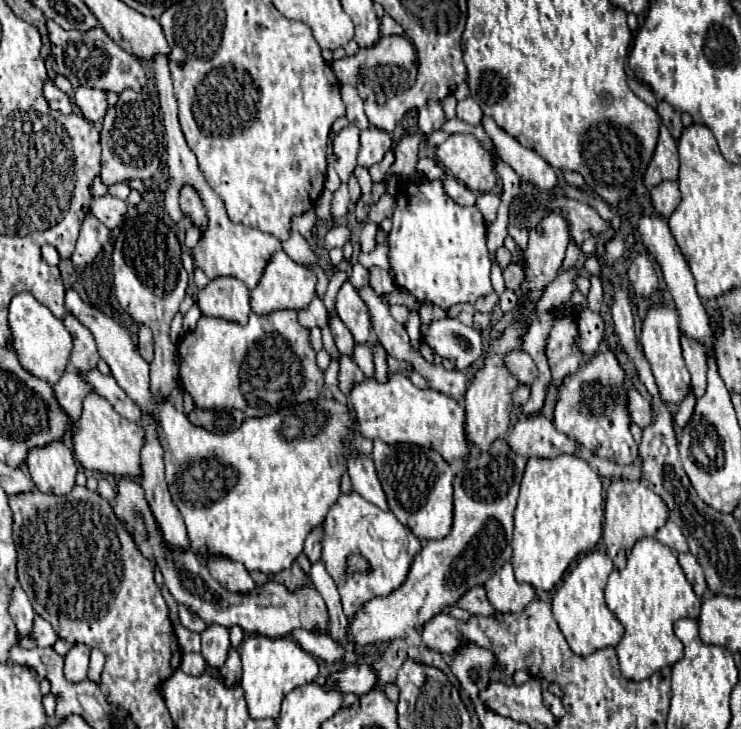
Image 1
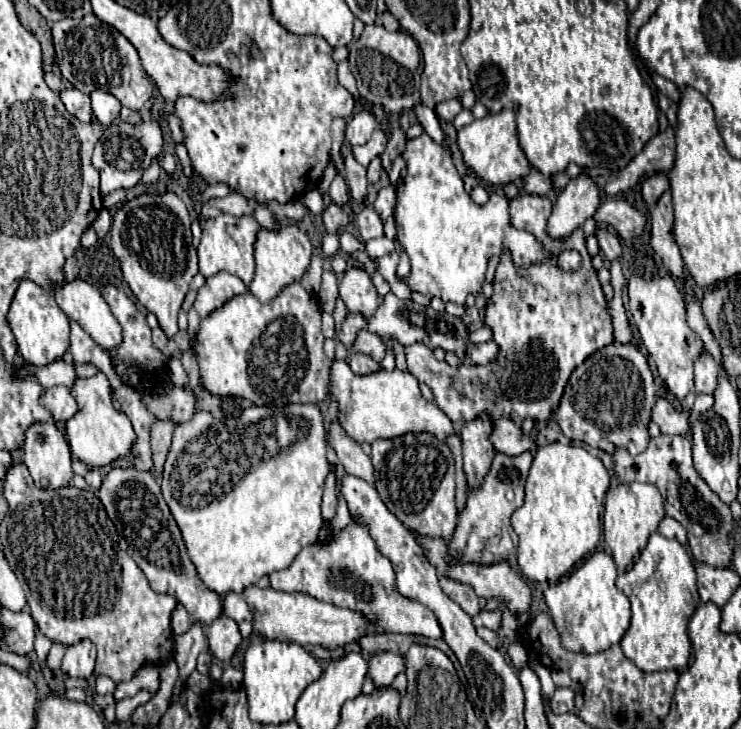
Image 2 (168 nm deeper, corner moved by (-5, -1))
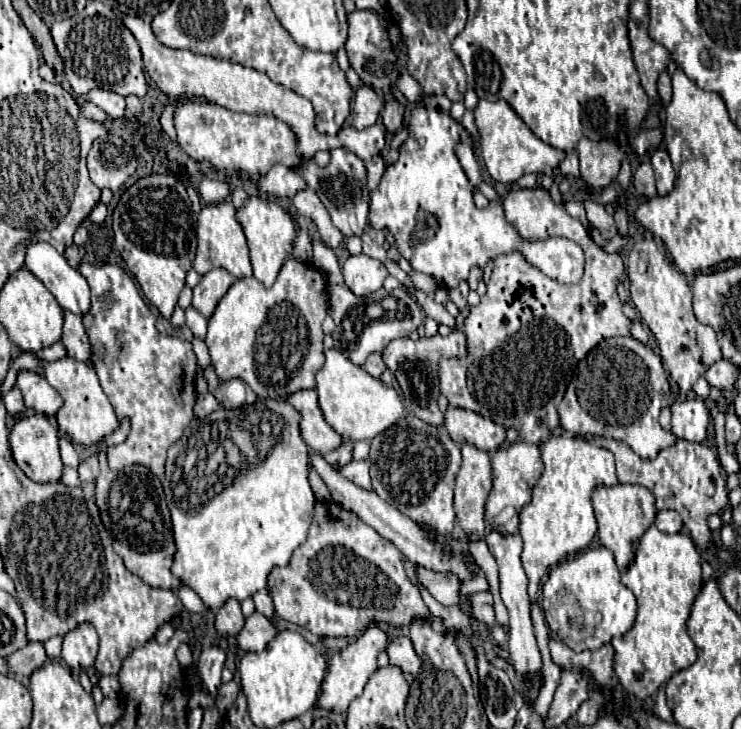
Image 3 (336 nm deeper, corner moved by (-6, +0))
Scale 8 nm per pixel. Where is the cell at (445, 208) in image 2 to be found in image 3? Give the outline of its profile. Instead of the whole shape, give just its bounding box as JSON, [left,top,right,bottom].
[369,104,583,290]

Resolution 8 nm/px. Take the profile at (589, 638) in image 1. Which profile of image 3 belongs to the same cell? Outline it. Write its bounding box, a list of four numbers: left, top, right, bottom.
[541,548,635,652]

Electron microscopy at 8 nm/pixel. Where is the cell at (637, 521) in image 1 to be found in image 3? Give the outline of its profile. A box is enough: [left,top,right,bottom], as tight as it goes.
[593,484,655,572]

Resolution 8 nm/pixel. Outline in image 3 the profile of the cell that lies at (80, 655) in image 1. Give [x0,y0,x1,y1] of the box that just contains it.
[61,624,99,672]

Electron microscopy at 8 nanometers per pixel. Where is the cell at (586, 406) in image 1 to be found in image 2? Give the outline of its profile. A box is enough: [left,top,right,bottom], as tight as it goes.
[554,343,656,455]

